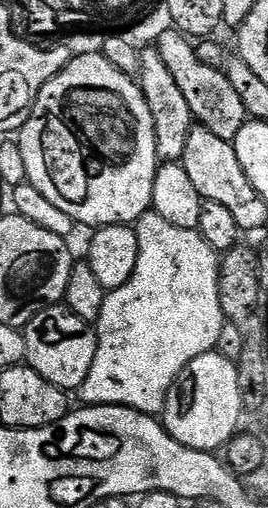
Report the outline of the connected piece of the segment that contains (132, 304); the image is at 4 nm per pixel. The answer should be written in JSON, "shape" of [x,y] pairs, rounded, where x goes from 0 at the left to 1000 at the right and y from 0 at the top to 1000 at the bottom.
{"shape":[[[571,411],[522,425],[500,457],[522,482],[507,530],[493,530],[493,545],[478,545],[448,569],[399,579],[388,608],[373,608],[358,638],[358,711],[343,711],[343,726],[299,764],[299,780],[302,791],[321,797],[474,801],[590,821],[664,736],[720,707],[810,685],[825,650],[847,636],[813,567],[821,502],[791,490],[791,482],[776,482],[776,474],[761,474],[739,453],[642,443]]]}

